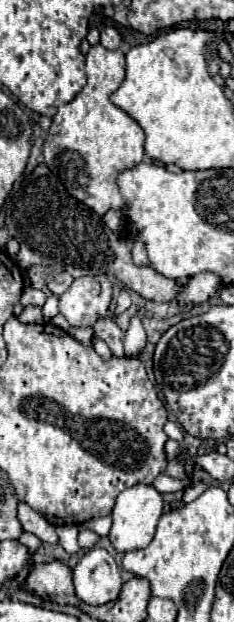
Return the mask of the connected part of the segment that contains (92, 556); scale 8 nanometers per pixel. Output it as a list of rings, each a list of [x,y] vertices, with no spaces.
[[[91,548],[73,568],[73,584],[85,604],[105,604],[117,598],[123,580],[113,556],[105,548]]]

